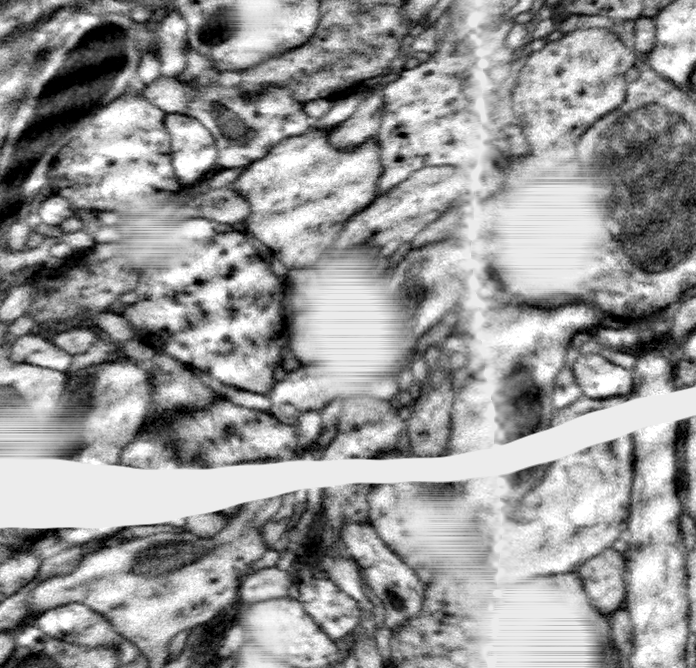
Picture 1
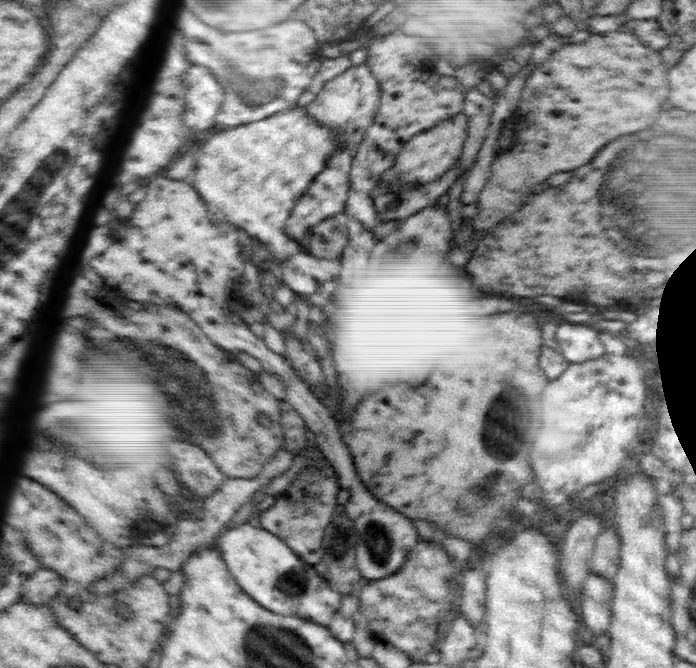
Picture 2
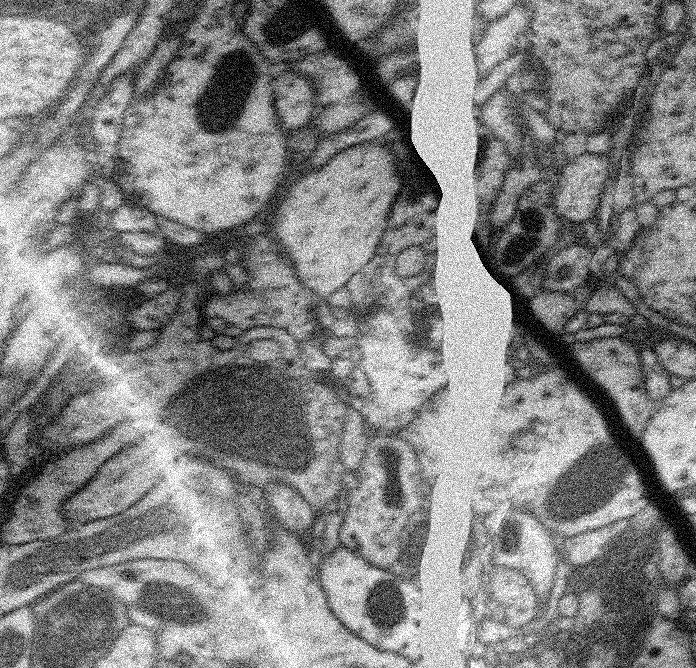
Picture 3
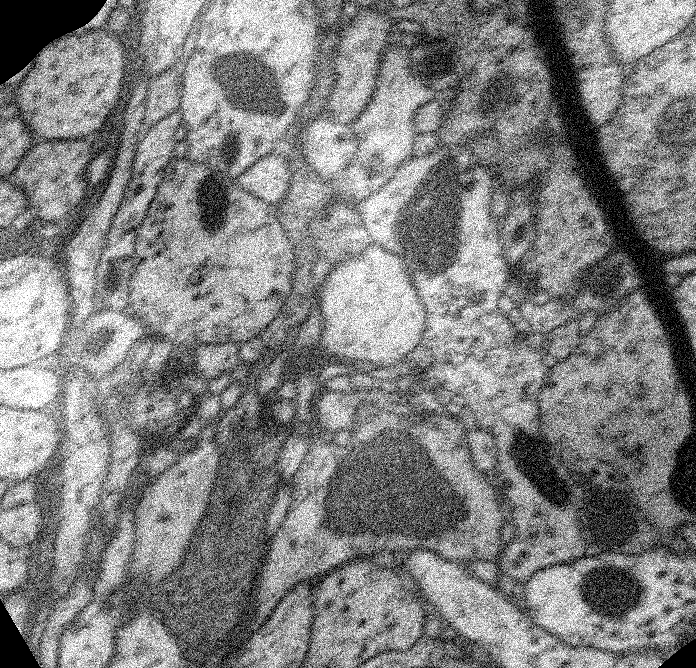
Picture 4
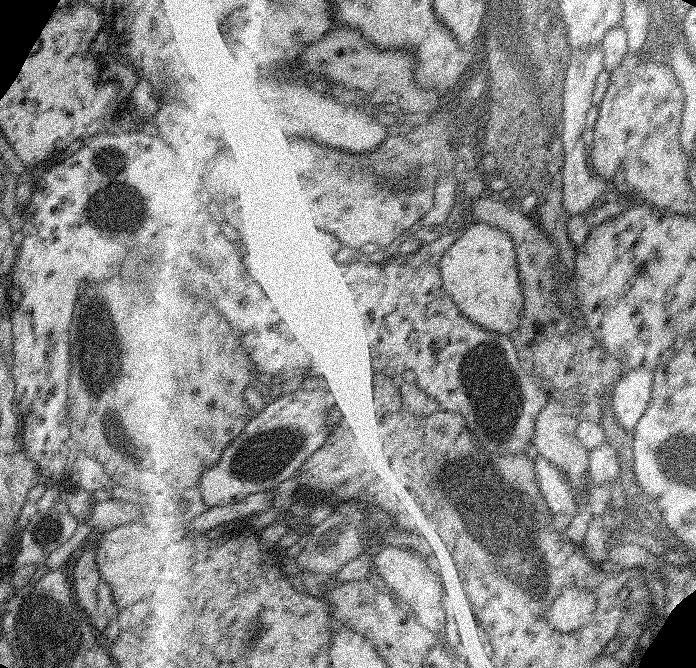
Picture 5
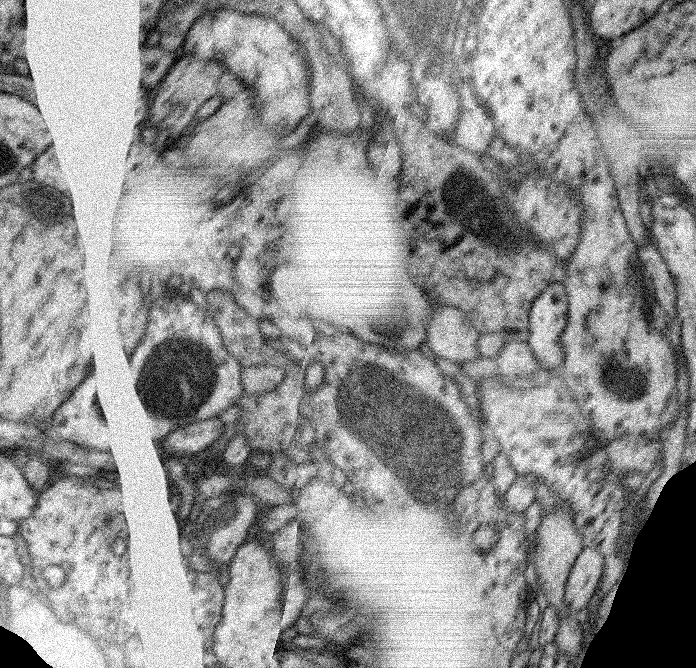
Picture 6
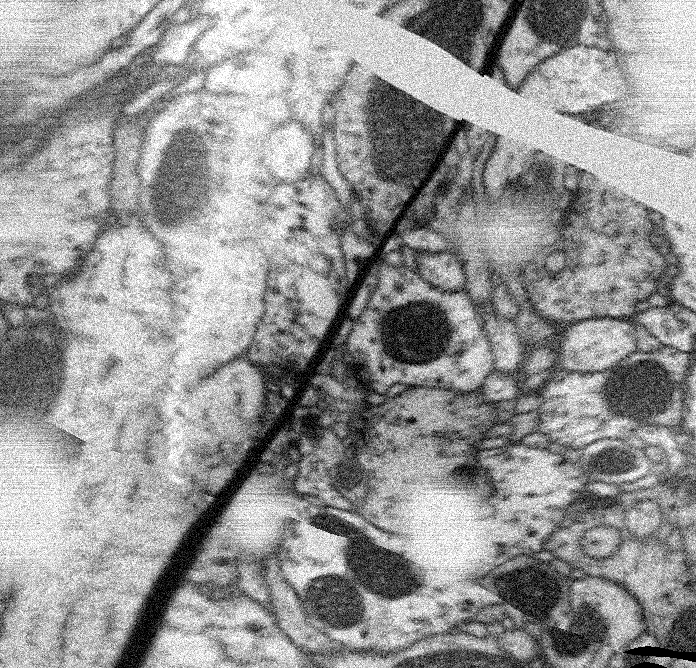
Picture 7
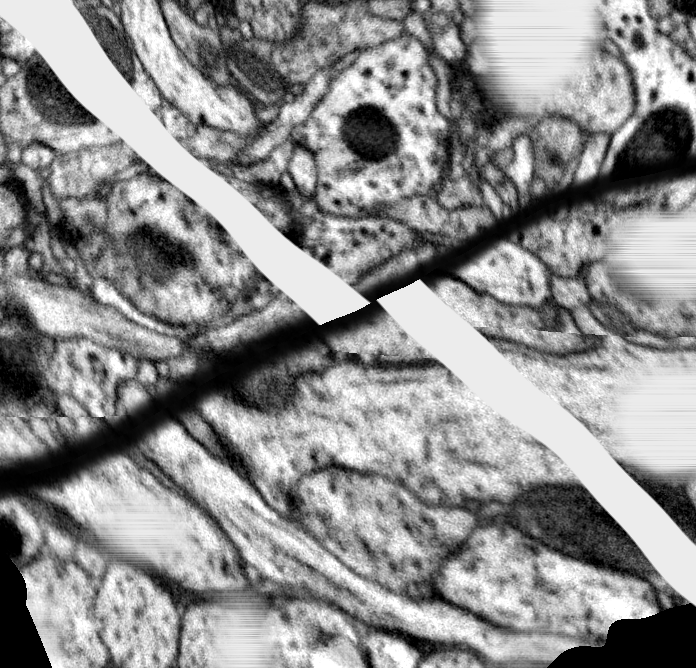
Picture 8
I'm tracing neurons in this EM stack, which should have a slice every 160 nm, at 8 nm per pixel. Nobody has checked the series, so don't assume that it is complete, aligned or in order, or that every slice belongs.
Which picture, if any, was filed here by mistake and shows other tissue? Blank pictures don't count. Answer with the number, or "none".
none

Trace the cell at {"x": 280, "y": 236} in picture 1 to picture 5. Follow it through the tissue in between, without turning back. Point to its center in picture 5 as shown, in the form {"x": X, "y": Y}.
{"x": 479, "y": 270}

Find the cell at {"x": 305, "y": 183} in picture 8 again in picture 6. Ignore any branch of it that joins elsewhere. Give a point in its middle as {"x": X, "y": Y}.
{"x": 187, "y": 441}

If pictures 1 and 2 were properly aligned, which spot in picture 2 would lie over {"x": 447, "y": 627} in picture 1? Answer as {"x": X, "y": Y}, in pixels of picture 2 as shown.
{"x": 420, "y": 552}

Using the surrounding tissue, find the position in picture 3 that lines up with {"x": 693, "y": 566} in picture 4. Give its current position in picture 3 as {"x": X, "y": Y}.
{"x": 504, "y": 578}

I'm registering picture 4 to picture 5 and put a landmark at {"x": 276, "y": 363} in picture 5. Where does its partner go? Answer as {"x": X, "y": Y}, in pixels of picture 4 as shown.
{"x": 530, "y": 370}

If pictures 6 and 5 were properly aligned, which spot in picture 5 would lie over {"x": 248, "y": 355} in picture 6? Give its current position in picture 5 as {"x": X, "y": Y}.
{"x": 383, "y": 396}

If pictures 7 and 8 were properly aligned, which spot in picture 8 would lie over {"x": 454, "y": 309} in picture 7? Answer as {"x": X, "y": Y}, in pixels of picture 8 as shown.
{"x": 324, "y": 112}

